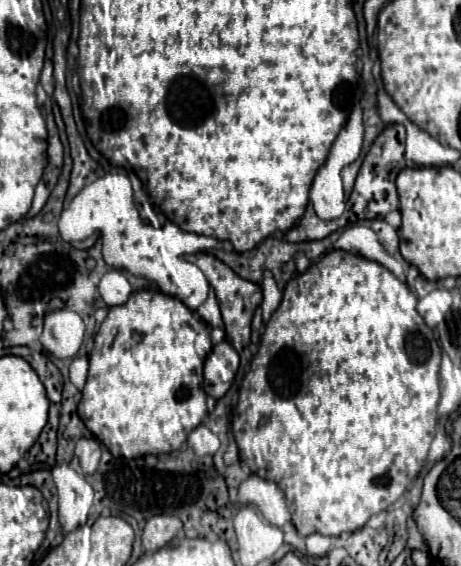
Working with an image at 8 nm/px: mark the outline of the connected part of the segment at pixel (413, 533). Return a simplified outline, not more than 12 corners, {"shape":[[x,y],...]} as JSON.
{"shape":[[408,520],[408,548],[426,550],[416,522]]}

